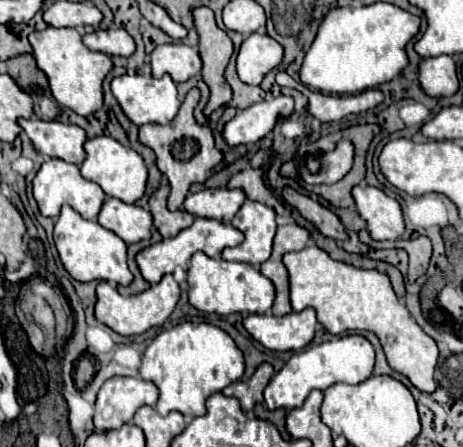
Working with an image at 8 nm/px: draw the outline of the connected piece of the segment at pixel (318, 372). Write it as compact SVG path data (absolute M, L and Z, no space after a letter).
M350 334L350 336L336 338L336 340L310 344L302 352L294 354L278 374L274 374L274 378L264 390L266 406L270 410L298 408L304 404L310 390L314 388L326 390L328 386L338 384L338 382L360 384L366 378L370 378L372 368L374 368L374 346L360 334Z

